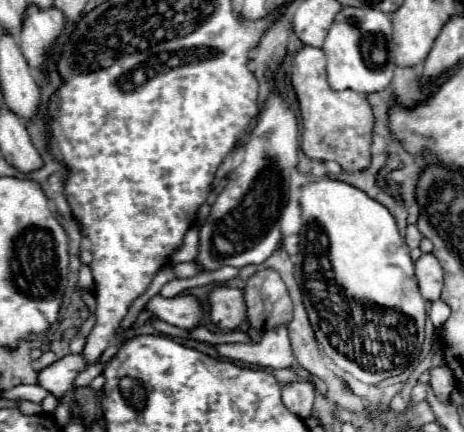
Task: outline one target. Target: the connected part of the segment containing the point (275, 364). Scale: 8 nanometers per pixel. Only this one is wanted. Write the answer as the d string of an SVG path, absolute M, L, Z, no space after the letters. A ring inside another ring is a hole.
M277 325L275 329L269 329L261 343L245 345L245 343L223 343L215 345L217 353L231 361L243 361L247 365L255 367L271 367L271 369L283 369L295 365L295 357L289 345L287 327Z

